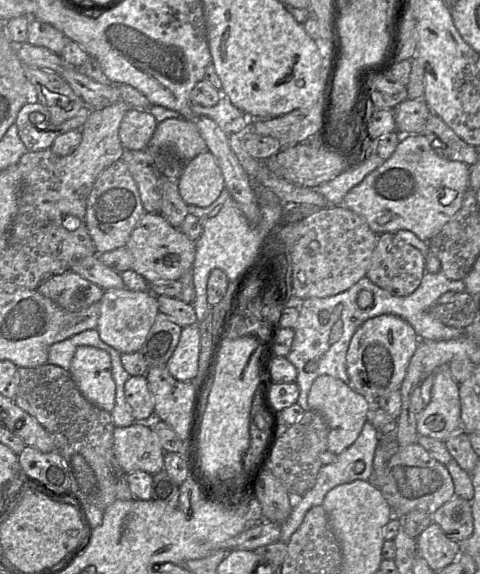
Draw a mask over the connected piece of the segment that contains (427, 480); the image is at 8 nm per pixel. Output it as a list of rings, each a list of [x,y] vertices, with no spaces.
[[[414,443],[399,448],[380,470],[373,470],[373,482],[386,499],[394,517],[405,516],[413,510],[424,511],[431,516],[454,496],[454,484],[446,465],[434,459],[420,444]]]

